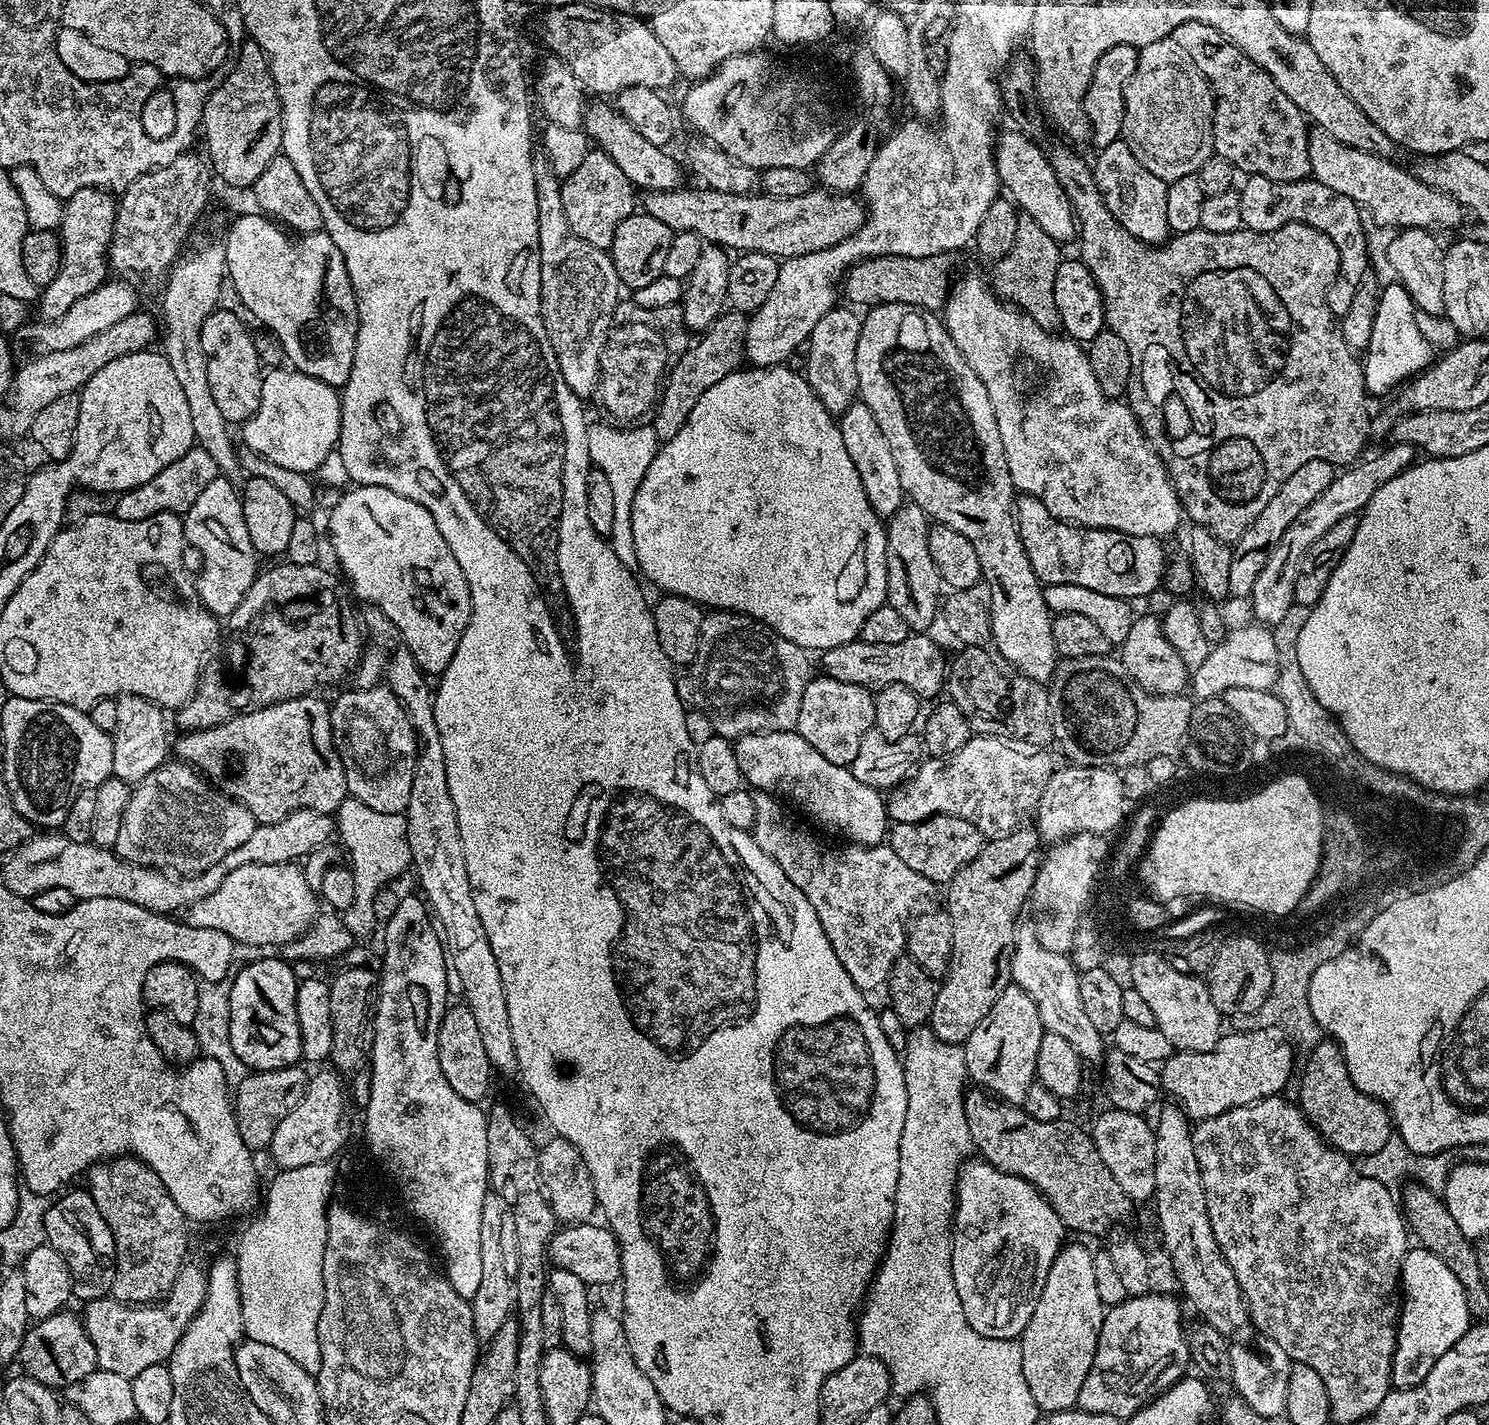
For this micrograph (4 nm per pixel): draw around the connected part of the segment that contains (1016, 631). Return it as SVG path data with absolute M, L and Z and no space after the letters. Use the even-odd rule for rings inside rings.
M877 304L867 309L860 321L860 337L856 351L858 366L858 382L860 383L859 399L878 418L878 426L882 426L882 434L890 442L890 450L894 450L894 462L898 462L898 475L902 477L904 495L911 503L922 506L922 510L935 523L944 524L950 530L958 530L966 542L971 542L978 554L978 562L982 562L983 583L990 586L990 618L992 619L992 642L995 651L1000 651L999 659L1005 665L1013 664L1019 675L1041 682L1051 681L1056 674L1058 653L1052 633L1053 613L1049 612L1044 601L1044 590L1040 579L1034 574L1034 566L1024 549L1024 539L1020 537L1018 517L1014 511L1014 489L1010 470L1006 466L1006 450L1002 450L1002 434L998 434L998 418L994 418L994 406L990 406L990 394L986 394L986 386L982 386L982 378L974 374L970 362L954 346L950 334L944 329L944 321L935 311L906 306L905 304Z

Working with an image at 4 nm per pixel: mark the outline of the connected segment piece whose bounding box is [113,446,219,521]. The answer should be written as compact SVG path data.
M194 446L181 458L160 470L154 478L150 478L149 482L121 493L113 513L122 521L145 521L154 513L170 512L179 516L183 515L198 500L199 494L202 494L206 486L218 476L219 472L214 458L206 450Z

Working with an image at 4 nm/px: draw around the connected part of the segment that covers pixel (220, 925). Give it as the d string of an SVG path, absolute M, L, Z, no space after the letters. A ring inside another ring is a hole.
M299 863L246 864L231 871L212 894L207 894L200 901L188 906L186 922L190 926L198 926L206 930L222 930L222 934L226 934L237 945L257 944L258 947L264 948L267 944L279 946L294 942L315 922L321 908L317 889L307 884L303 867Z

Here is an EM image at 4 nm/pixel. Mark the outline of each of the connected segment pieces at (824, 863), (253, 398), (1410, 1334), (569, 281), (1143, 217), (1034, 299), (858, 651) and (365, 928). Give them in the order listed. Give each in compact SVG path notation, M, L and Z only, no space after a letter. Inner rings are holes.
M760 794L755 799L757 818L750 831L758 846L762 846L762 850L770 854L774 862L778 862L778 866L782 866L786 878L790 878L790 882L794 882L794 886L798 886L802 894L806 894L810 906L814 906L818 920L822 922L822 930L826 930L826 938L834 946L834 954L838 954L838 962L842 962L846 974L850 974L852 981L861 990L876 988L879 984L881 987L892 972L894 962L898 957L905 955L908 925L914 913L921 907L919 904L934 892L934 885L926 878L922 878L922 874L914 874L914 870L910 870L910 866L906 866L906 862L902 862L902 858L898 858L898 854L894 854L894 850L887 843L865 846L848 842L843 845L845 848L823 844L811 832L813 831L811 827L803 828L783 808L785 805L775 795ZM874 894L876 894L876 910L872 908L870 912L868 906L866 914L860 914L856 902L860 904L862 900L866 900L868 904L868 900Z
M217 310L211 312L202 322L200 337L202 354L206 354L206 375L210 377L210 391L214 393L214 403L229 425L243 425L244 421L250 419L258 410L264 381L258 350L254 350L252 332L234 313Z
M1419 1246L1409 1247L1400 1263L1399 1287L1404 1288L1400 1319L1396 1329L1396 1352L1392 1355L1390 1384L1393 1389L1412 1388L1426 1378L1432 1364L1463 1338L1470 1327L1466 1294L1450 1274L1450 1266L1433 1252Z
M544 158L537 159L536 193L538 194L538 246L540 247L540 313L544 319L544 329L548 335L550 346L556 355L562 378L574 395L587 398L597 391L600 382L600 355L604 353L606 339L605 325L616 311L621 299L622 285L614 270L611 255L603 248L590 246L590 242L582 242L574 230L570 230L570 221L566 218L566 210L562 206L560 193L561 179L552 172Z
M1123 139L1110 142L1110 146L1099 149L1096 162L1094 160L1094 171L1101 190L1102 198L1105 199L1106 206L1134 238L1138 238L1147 244L1162 244L1169 239L1170 229L1166 218L1166 196L1168 194L1168 184L1162 178L1150 174L1138 158L1124 144Z
M1021 215L1016 224L1016 237L1010 254L1001 260L995 261L996 268L990 275L990 284L1001 300L1009 303L1014 308L1019 308L1026 313L1038 326L1049 330L1060 328L1060 315L1058 306L1054 306L1054 274L1058 274L1058 266L1062 259L1061 245L1034 218Z
M910 634L906 642L897 642L895 646L870 646L870 642L862 642L859 638L849 644L823 649L820 660L823 675L830 678L838 678L838 682L850 682L854 686L862 686L869 690L879 690L891 684L901 684L910 690L914 690L921 698L936 696L945 691L946 677L950 667L949 661L944 660L944 652L931 640L928 634Z
M345 798L334 814L335 831L348 851L347 863L354 878L354 900L342 912L346 930L357 941L364 942L367 936L377 935L378 921L374 918L374 894L389 887L404 871L409 871L412 855L408 841L408 817L404 814L382 814L382 810L370 810L366 802Z

